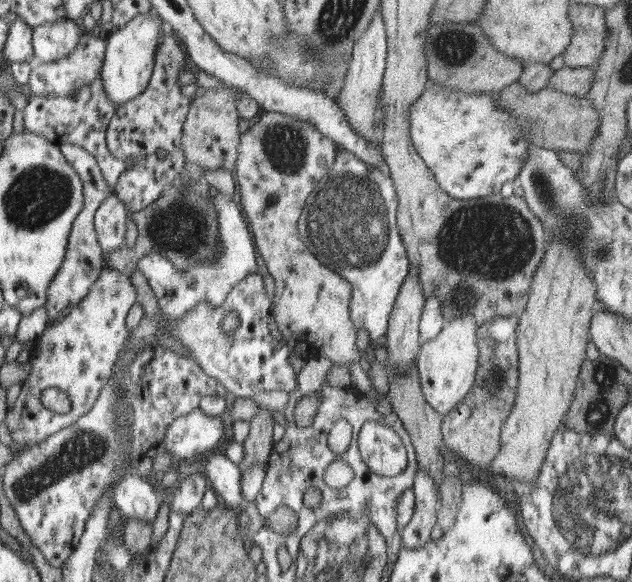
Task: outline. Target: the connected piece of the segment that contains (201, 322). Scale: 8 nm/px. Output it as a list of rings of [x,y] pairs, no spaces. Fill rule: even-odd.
[[[250,272],[228,294],[223,305],[215,308],[207,304],[195,305],[178,323],[169,321],[165,314],[162,319],[167,321],[168,332],[183,344],[205,374],[224,383],[225,390],[231,394],[251,397],[265,390],[289,393],[296,387],[297,374],[289,363],[291,350],[275,324],[274,312],[274,300],[265,293],[262,273]],[[233,311],[240,318],[240,324],[232,332],[223,332],[221,321]]]

